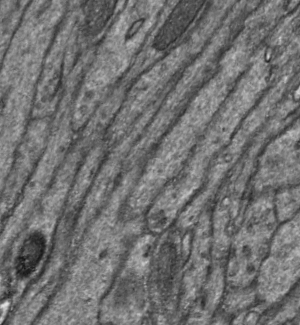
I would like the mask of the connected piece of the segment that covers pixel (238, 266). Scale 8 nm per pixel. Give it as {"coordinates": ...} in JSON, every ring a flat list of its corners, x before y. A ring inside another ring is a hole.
{"coordinates":[[272,189,252,194,243,221,232,237,230,254,225,263,225,281,228,287,244,288,254,284,259,267,268,253,271,238,279,225,274,195,275,190]]}

